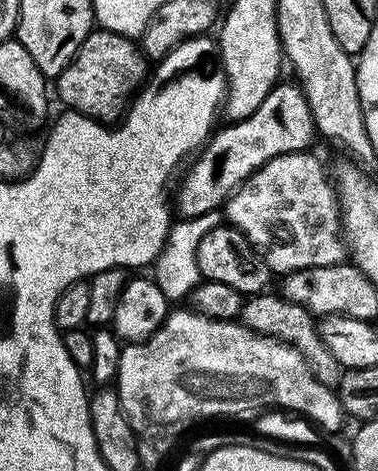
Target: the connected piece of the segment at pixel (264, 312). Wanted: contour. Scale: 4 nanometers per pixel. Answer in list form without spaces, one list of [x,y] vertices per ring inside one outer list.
[[[264,292],[246,299],[241,317],[242,325],[261,336],[275,338],[278,342],[289,344],[294,350],[302,352],[307,357],[311,370],[321,380],[321,384],[325,384],[330,390],[338,391],[345,371],[337,356],[333,356],[333,352],[325,344],[316,316],[301,304],[291,303],[289,299],[283,298],[282,293],[271,293]]]

